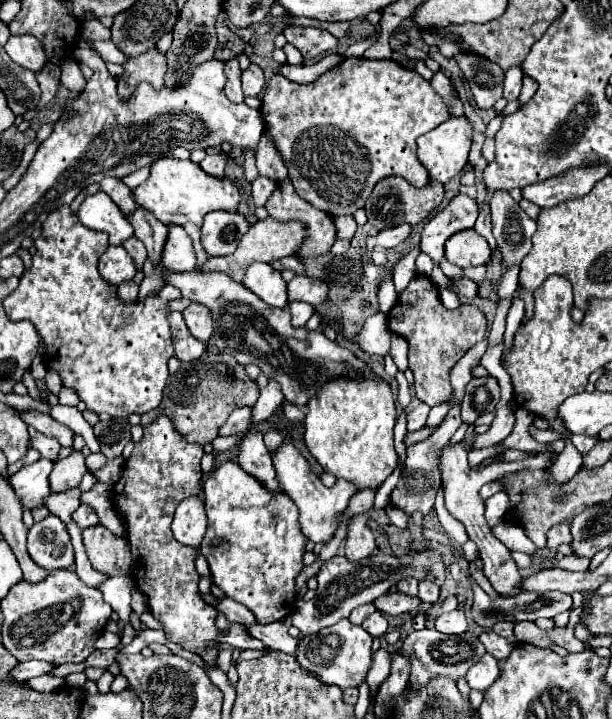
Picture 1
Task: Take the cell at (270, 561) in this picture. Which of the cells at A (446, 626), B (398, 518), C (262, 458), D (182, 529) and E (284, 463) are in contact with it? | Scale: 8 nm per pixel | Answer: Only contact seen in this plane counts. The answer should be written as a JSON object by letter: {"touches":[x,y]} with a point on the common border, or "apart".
{"A":"apart","B":"apart","C":{"touches":[258,480]},"D":{"touches":[206,523]},"E":{"touches":[298,515]}}

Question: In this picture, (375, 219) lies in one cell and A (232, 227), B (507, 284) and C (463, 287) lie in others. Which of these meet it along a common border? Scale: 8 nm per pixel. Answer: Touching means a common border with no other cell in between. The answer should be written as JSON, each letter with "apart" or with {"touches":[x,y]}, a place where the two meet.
{"A":"apart","B":"apart","C":"apart"}

